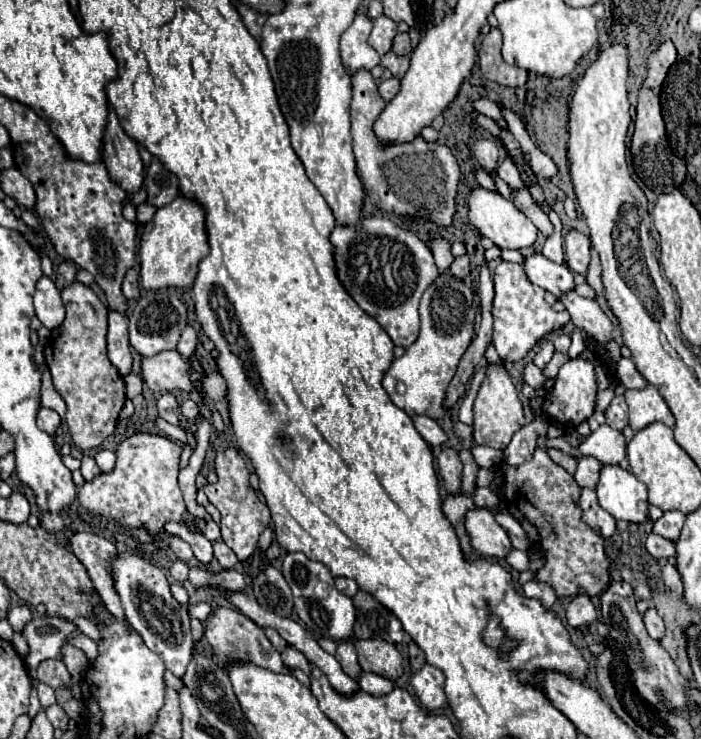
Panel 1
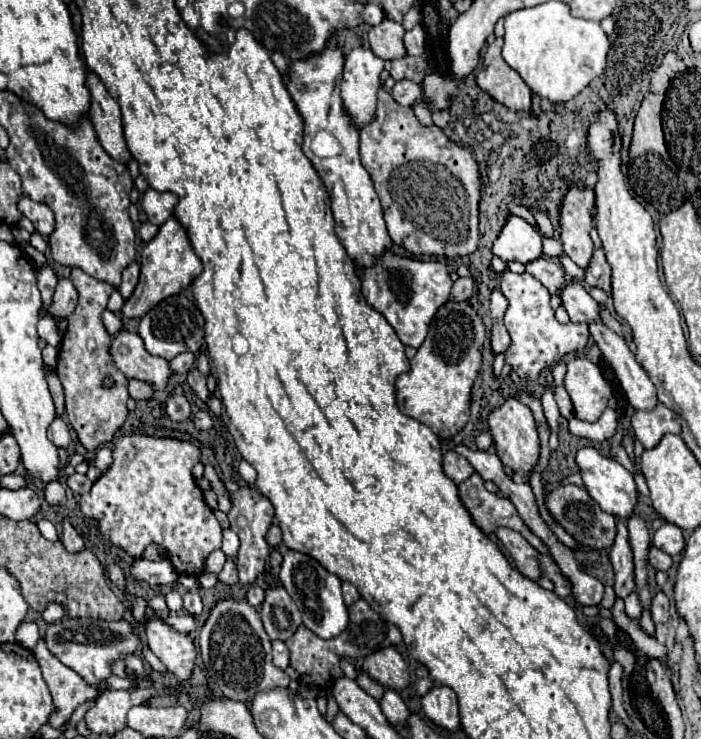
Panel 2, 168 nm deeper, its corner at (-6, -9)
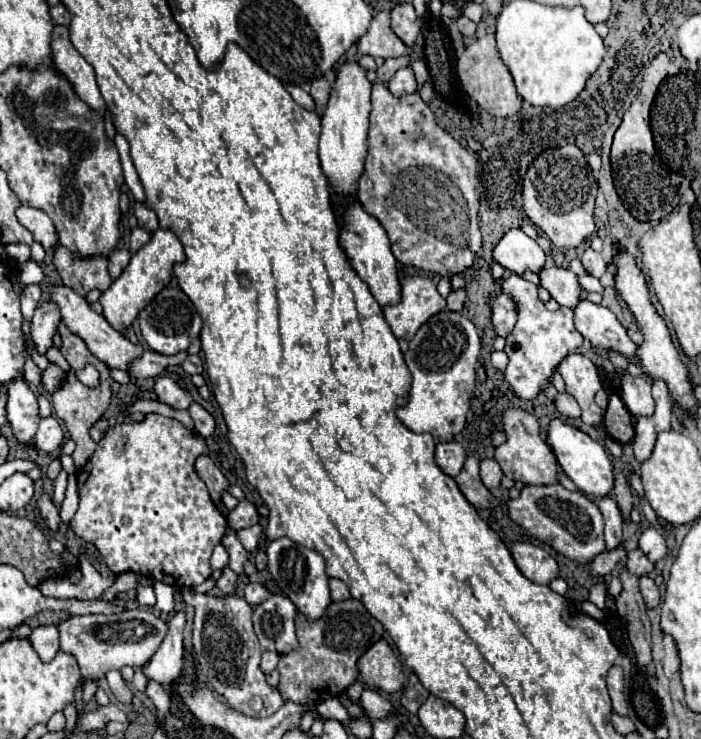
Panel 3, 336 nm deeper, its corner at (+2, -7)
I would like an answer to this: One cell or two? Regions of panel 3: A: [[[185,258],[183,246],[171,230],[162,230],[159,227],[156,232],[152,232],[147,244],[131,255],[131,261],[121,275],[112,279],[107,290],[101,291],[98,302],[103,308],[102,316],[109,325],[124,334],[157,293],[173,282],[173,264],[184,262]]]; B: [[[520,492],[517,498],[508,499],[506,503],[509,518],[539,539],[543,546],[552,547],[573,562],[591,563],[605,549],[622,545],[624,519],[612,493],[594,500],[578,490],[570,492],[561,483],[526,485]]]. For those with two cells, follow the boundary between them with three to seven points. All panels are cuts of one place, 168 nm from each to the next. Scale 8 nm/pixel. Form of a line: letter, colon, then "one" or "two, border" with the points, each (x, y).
A: one
B: two, border (595, 500), (603, 519), (603, 541), (606, 548)

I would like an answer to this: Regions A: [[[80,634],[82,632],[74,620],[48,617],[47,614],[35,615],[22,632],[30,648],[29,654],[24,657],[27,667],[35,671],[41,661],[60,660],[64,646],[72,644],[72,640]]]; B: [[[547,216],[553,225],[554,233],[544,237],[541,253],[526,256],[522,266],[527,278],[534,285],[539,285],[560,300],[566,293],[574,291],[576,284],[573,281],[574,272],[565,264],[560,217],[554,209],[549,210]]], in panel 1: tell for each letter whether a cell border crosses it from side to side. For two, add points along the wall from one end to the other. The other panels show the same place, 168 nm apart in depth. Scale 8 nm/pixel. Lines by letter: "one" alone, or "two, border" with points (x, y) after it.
A: one
B: two, border (541, 253), (558, 264), (564, 263)

